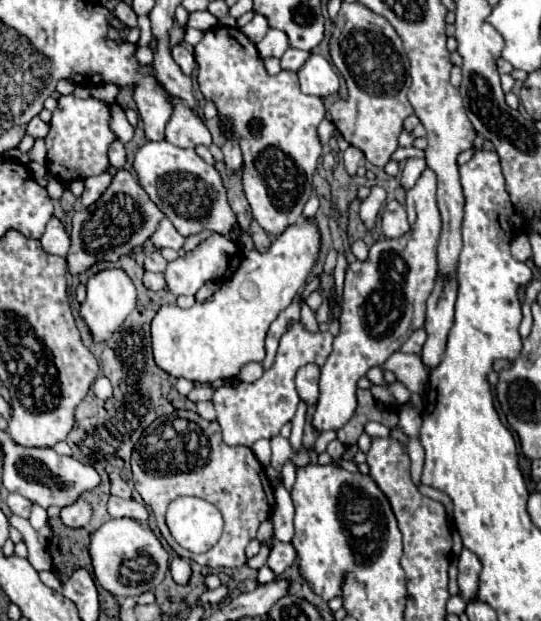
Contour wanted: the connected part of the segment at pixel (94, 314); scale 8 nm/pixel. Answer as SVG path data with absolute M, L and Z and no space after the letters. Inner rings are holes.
M107 268L101 270L87 280L87 298L81 304L81 318L87 322L89 332L93 340L105 342L111 338L111 334L123 324L123 320L129 316L129 312L135 308L135 284L121 268Z

